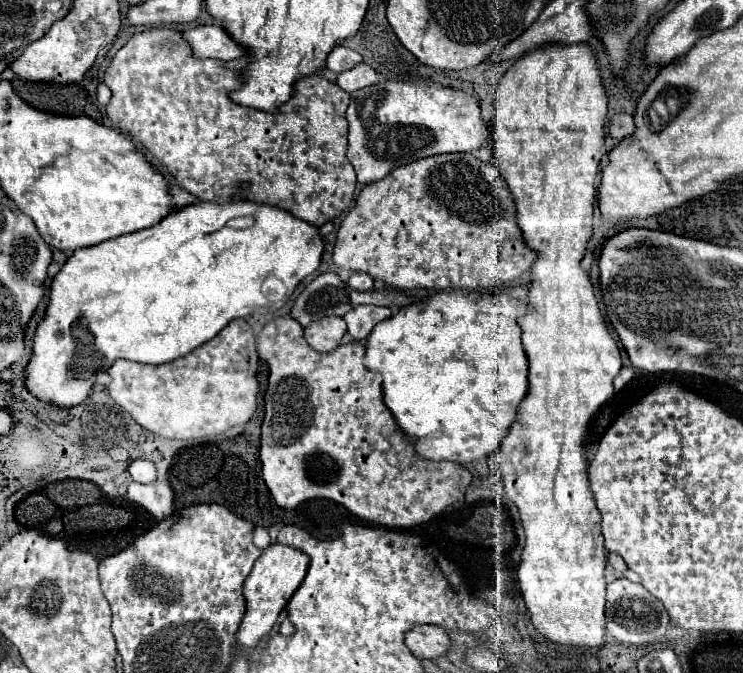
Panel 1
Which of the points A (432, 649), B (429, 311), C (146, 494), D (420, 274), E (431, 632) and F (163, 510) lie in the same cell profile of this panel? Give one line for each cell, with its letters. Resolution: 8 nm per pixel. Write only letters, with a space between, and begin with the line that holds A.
A E
B
C F
D

